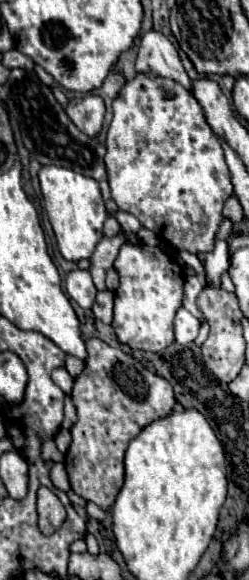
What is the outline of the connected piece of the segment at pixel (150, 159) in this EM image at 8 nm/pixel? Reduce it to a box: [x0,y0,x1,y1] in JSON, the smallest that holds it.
[105,74,233,254]

